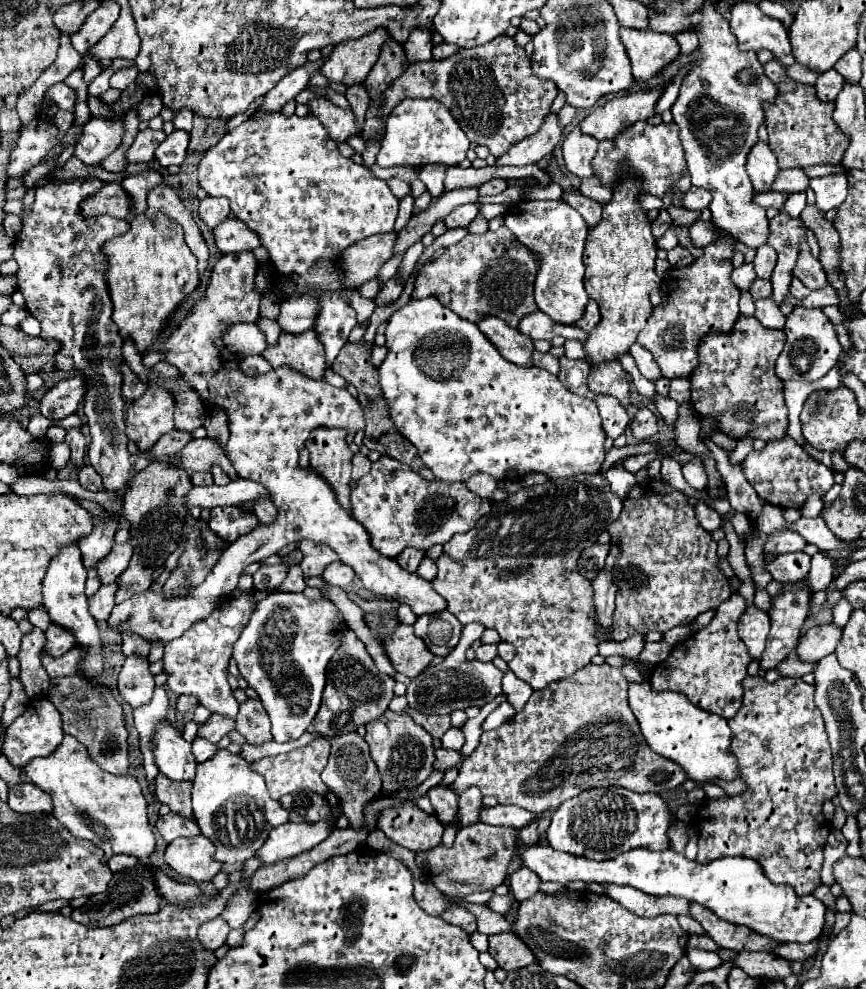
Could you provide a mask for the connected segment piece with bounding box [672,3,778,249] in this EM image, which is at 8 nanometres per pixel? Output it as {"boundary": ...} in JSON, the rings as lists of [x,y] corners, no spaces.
{"boundary":[[[706,3],[702,9],[702,21],[696,29],[700,37],[700,49],[696,55],[694,65],[690,67],[688,75],[682,79],[680,95],[676,103],[672,105],[674,123],[680,127],[680,141],[688,165],[688,173],[694,187],[704,187],[710,191],[710,211],[714,225],[722,225],[728,233],[732,233],[740,243],[744,243],[750,249],[758,249],[768,241],[770,229],[768,229],[768,217],[766,209],[754,203],[754,189],[746,173],[746,157],[758,141],[758,129],[764,125],[764,103],[774,103],[778,95],[778,87],[766,77],[762,63],[758,61],[754,51],[738,51],[738,41],[730,33],[728,21],[722,17],[722,13]]]}

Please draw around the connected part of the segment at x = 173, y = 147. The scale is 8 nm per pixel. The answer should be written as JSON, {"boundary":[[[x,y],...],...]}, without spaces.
{"boundary":[[[174,131],[170,133],[156,149],[156,161],[162,167],[170,167],[170,165],[182,165],[184,157],[186,157],[186,149],[188,149],[188,141],[190,135],[184,131]]]}

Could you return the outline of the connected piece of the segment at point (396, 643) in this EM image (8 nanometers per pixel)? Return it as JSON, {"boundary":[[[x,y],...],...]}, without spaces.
{"boundary":[[[398,625],[392,637],[382,641],[394,669],[402,675],[408,675],[410,679],[422,673],[426,669],[434,655],[430,649],[414,635],[414,629],[410,625]]]}

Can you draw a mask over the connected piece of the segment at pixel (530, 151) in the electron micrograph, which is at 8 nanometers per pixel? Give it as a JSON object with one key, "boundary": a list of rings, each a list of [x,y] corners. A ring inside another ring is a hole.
{"boundary":[[[548,113],[548,117],[544,119],[544,125],[538,129],[538,133],[512,145],[510,153],[504,153],[502,157],[496,159],[496,167],[536,165],[542,157],[546,157],[554,151],[554,147],[558,145],[560,139],[562,139],[562,127],[558,125],[558,115]]]}

